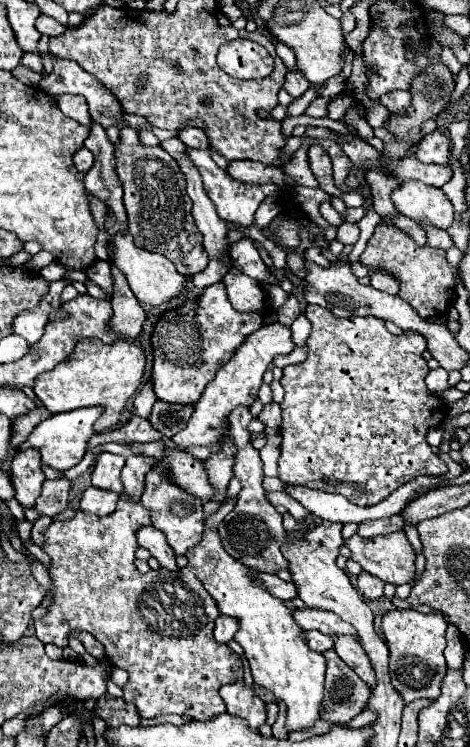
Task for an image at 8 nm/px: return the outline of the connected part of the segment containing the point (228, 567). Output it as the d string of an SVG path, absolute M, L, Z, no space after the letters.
M204 528L200 544L186 552L188 568L194 568L196 578L204 584L208 594L216 600L220 614L238 620L238 632L234 640L244 648L244 656L250 664L254 682L274 692L276 700L288 706L288 730L304 730L320 718L322 692L324 692L324 670L326 660L320 652L308 648L302 628L294 624L292 612L282 600L272 596L260 580L254 580L254 570L234 560L220 542L216 528Z

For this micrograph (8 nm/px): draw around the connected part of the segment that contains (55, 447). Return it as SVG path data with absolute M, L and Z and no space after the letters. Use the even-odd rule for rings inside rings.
M90 406L90 408L78 408L78 410L54 414L52 418L44 420L42 424L36 426L36 430L28 436L28 440L20 446L20 450L26 450L30 446L38 448L44 464L56 468L58 472L66 472L68 468L76 466L84 458L86 448L88 448L88 440L96 434L94 422L100 418L102 412L104 412L102 406Z

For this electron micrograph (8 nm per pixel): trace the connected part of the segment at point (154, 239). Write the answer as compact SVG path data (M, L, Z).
M123 128L120 131L120 140L114 146L116 154L116 172L124 188L124 206L128 212L128 232L134 238L134 244L140 248L146 248L150 252L158 252L166 256L170 262L176 264L176 270L190 278L198 272L202 272L208 266L208 256L202 248L202 234L198 232L196 222L192 220L192 204L190 196L186 196L186 180L176 164L174 158L170 158L168 152L164 152L160 146L144 146L140 144L139 133L132 128Z

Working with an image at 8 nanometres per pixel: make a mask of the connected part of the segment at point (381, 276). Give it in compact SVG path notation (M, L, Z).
M372 272L370 278L372 278L370 284L376 290L388 292L388 294L398 294L398 280L394 280L390 274L386 274L386 272Z

